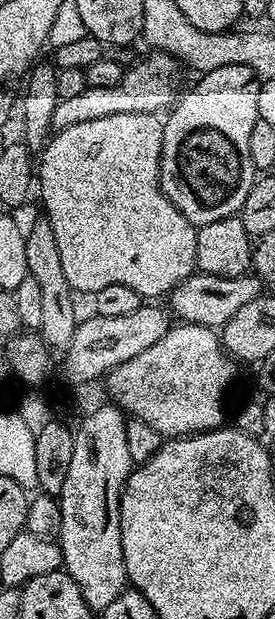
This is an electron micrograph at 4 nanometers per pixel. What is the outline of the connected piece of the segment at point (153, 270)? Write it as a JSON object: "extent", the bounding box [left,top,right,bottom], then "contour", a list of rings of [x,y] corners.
{"extent":[38,113,197,297],"contour":[[[114,113],[114,117],[98,117],[98,121],[82,121],[82,125],[70,125],[70,129],[55,132],[38,155],[38,195],[44,202],[43,214],[48,224],[54,229],[54,241],[58,241],[58,253],[62,256],[62,269],[66,272],[66,281],[70,281],[73,292],[88,291],[95,293],[98,289],[106,289],[106,285],[130,285],[141,297],[148,295],[167,296],[172,290],[168,279],[176,279],[179,283],[196,267],[196,233],[197,228],[176,206],[162,193],[160,188],[160,158],[164,148],[164,124],[159,114],[146,113]]]}

